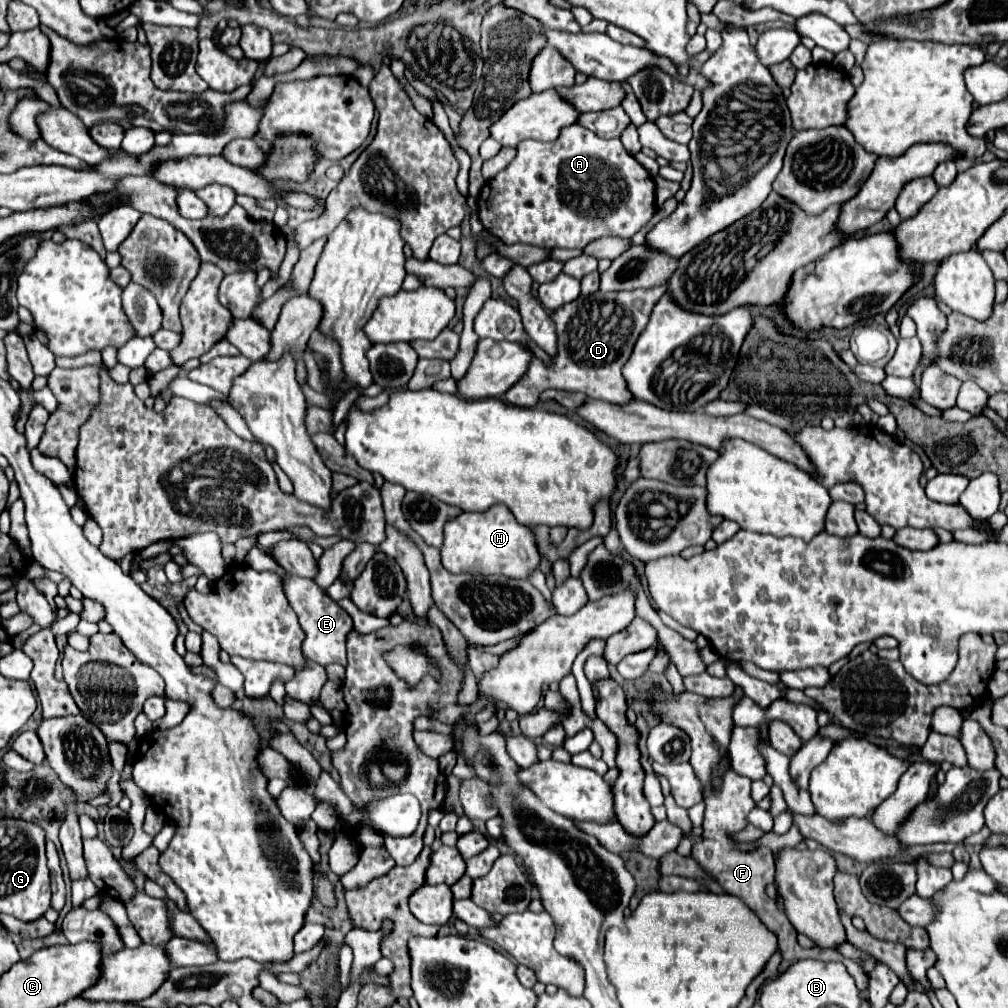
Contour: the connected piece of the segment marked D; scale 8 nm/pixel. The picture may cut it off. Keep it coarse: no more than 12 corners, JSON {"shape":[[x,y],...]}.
{"shape":[[594,292],[550,314],[558,348],[504,394],[626,404],[622,364],[666,292]]}

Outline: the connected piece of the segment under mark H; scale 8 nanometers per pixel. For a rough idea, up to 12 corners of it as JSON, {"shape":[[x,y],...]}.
{"shape":[[504,504],[446,524],[442,564],[454,574],[528,580],[534,532]]}

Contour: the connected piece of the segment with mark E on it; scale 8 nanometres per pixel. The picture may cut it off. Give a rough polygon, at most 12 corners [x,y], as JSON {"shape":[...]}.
{"shape":[[288,576],[284,590],[306,632],[304,656],[346,666],[344,612],[312,580]]}

